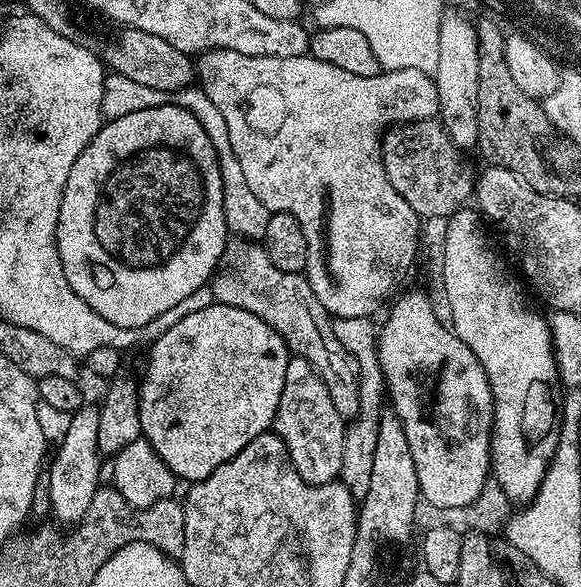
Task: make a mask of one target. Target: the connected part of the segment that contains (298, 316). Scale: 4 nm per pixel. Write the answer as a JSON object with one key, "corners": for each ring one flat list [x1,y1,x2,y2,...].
{"corners":[[234,239,227,243,222,261,208,285,215,301,248,310,248,314,256,314,256,318,264,318,264,322,284,338,293,355,304,358,313,366,336,406,336,414,340,414,343,421,353,420,360,406,358,363,336,334,330,313,320,306,320,298,312,294,312,286,303,273,276,270,261,243]]}

